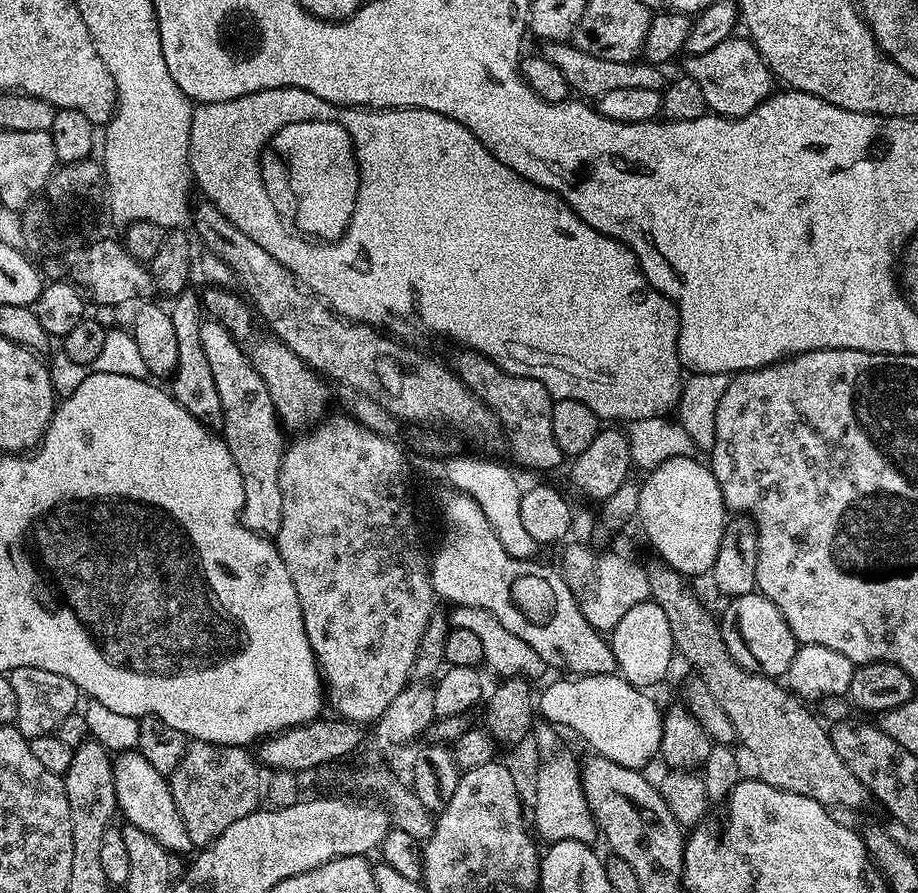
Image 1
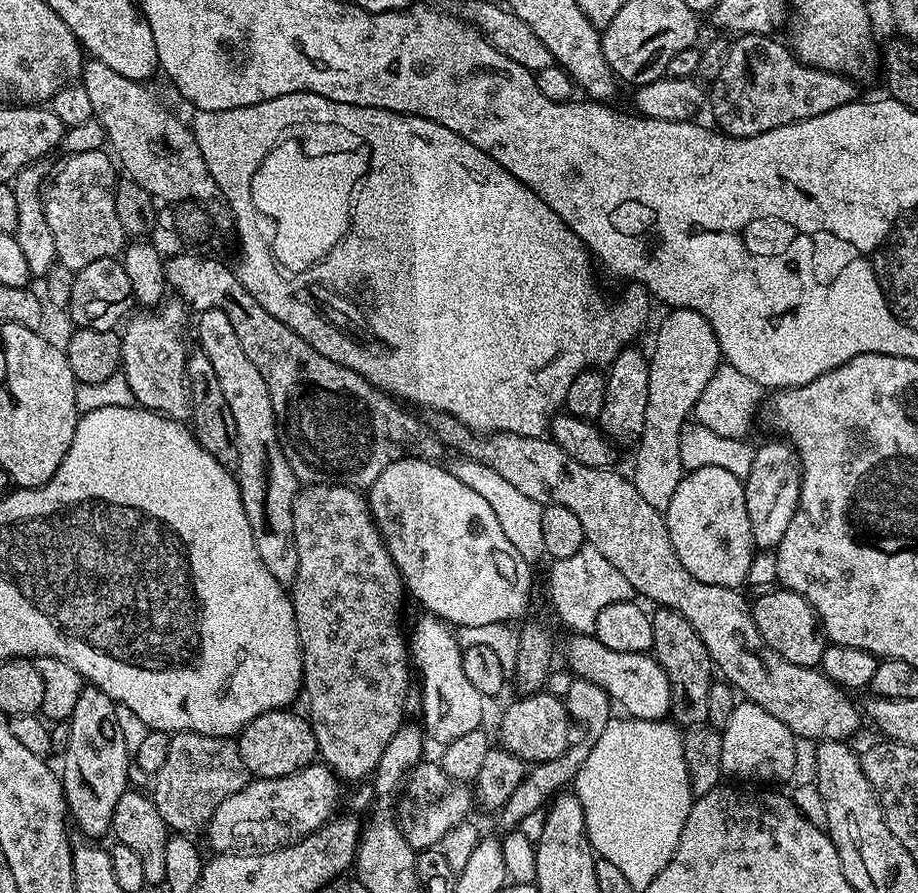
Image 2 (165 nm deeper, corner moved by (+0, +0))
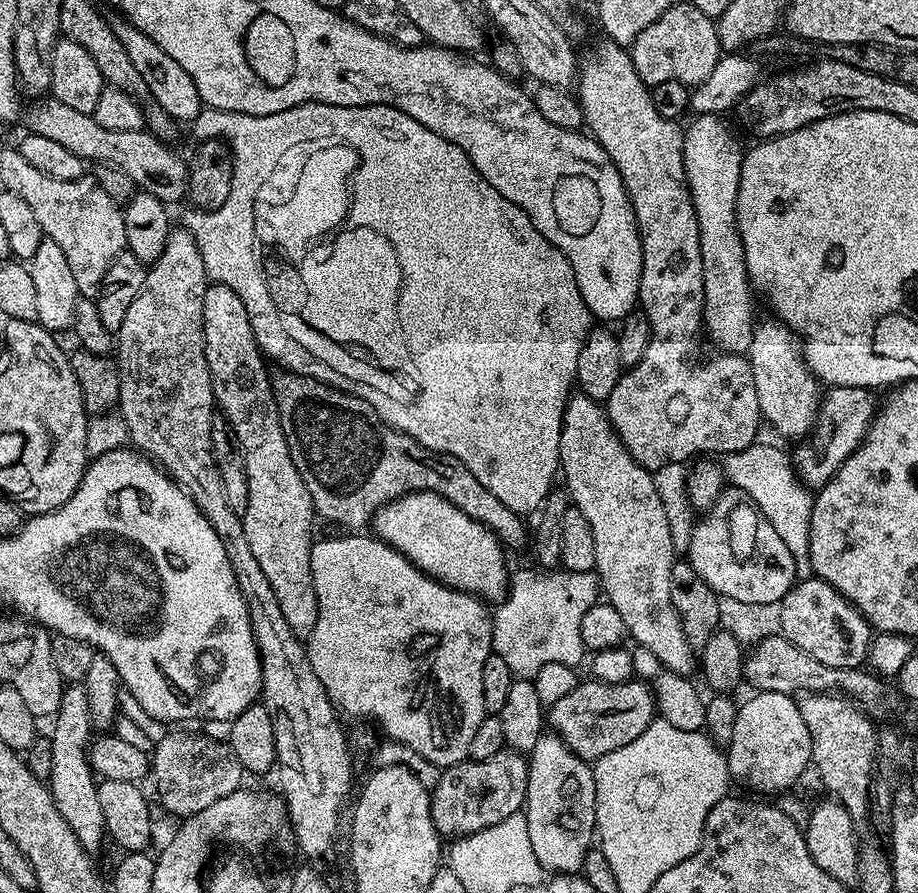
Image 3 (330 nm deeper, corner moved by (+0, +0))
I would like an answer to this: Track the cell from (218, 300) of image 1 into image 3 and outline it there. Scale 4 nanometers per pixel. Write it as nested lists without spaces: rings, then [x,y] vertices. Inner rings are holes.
[[[284,372],[282,376],[271,377],[272,393],[276,395],[276,405],[281,420],[281,428],[289,446],[290,457],[294,466],[302,476],[306,488],[310,492],[315,511],[341,524],[344,530],[360,530],[369,523],[372,517],[384,504],[405,496],[408,492],[433,492],[446,498],[458,510],[470,514],[478,522],[482,522],[500,539],[505,546],[525,543],[524,526],[520,522],[521,515],[510,510],[501,500],[494,498],[457,456],[445,452],[429,452],[414,437],[392,428],[374,410],[374,406],[364,399],[353,396],[333,386],[329,386],[312,377]]]

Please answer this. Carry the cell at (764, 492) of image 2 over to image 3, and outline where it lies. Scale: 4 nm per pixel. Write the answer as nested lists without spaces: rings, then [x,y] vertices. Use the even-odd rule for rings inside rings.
[[[829,387],[823,393],[820,410],[816,414],[816,423],[812,425],[810,435],[794,451],[794,467],[800,483],[809,490],[819,490],[830,482],[846,458],[864,441],[872,426],[874,404],[873,393],[866,388]]]

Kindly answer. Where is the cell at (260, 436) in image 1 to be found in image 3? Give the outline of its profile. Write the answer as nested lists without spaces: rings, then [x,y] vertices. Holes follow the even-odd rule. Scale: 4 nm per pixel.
[[[209,283],[202,302],[202,318],[206,366],[210,366],[210,382],[216,395],[216,406],[222,413],[223,419],[235,429],[239,445],[244,449],[249,505],[242,513],[243,529],[246,531],[246,538],[249,539],[250,550],[258,558],[262,571],[270,581],[270,587],[278,597],[278,606],[282,608],[283,617],[286,618],[286,622],[290,622],[290,630],[294,630],[301,638],[307,638],[316,629],[320,605],[316,597],[316,577],[310,551],[314,544],[312,522],[314,518],[316,519],[310,492],[290,457],[289,446],[281,428],[276,395],[272,393],[270,371],[268,372],[264,366],[266,360],[254,338],[254,330],[250,330],[250,318],[246,318],[246,306],[242,306],[242,298],[238,298],[238,294],[230,290],[230,286]]]

